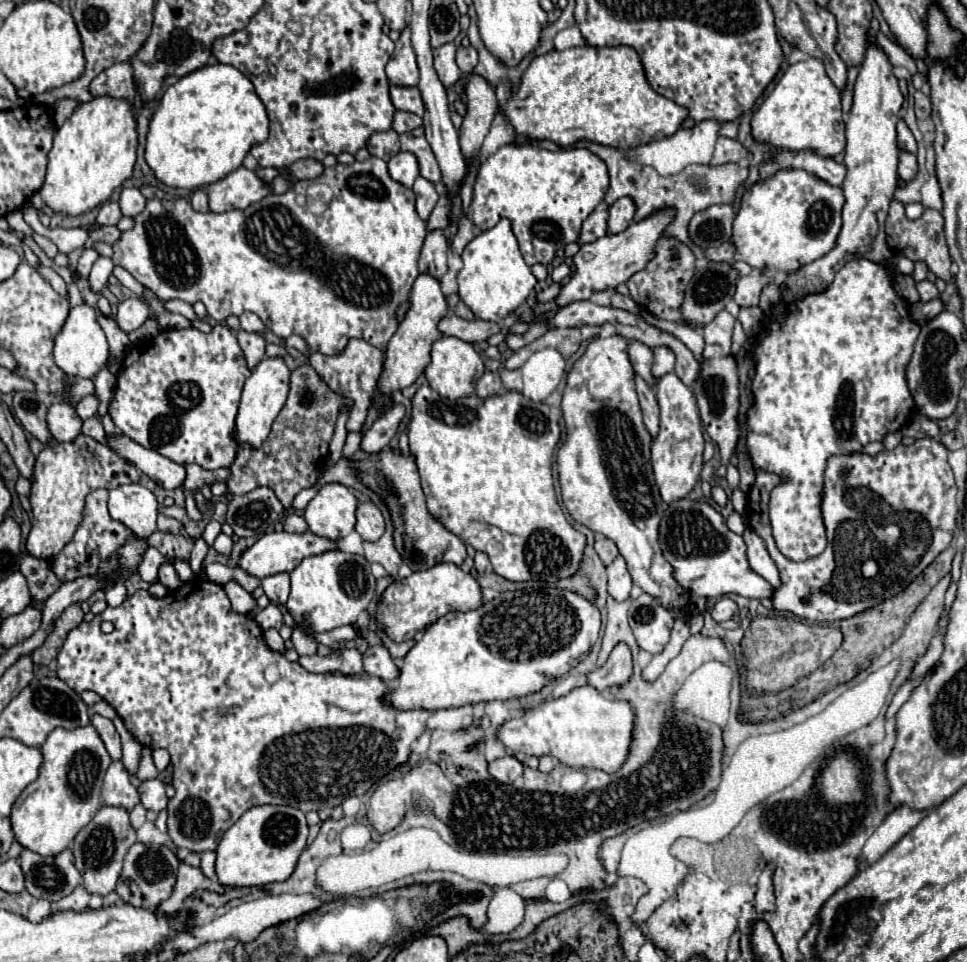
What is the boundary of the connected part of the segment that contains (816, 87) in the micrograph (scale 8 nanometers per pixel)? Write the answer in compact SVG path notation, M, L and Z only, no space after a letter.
M817 58L791 64L765 102L751 118L751 134L757 144L767 144L779 152L813 152L833 158L845 148L845 124L841 114L841 96L825 74L825 66Z

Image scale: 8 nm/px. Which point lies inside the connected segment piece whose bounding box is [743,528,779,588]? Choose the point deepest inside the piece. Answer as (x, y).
(759, 560)

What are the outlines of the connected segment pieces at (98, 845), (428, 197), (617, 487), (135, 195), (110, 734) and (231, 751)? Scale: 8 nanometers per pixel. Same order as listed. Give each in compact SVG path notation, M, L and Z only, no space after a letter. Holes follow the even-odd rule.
M101 806L95 818L75 836L71 846L75 854L75 866L81 872L83 886L89 894L107 896L109 892L115 890L117 878L121 874L123 858L135 842L137 842L137 834L129 822L129 810L119 806Z
M421 176L413 184L413 192L417 194L417 214L419 214L419 218L427 220L433 206L437 204L439 194L437 194L435 186L431 182L427 182L425 178L421 178Z
M611 336L611 338L595 338L595 340L589 342L585 354L575 362L575 366L571 368L571 372L569 372L569 376L567 376L567 386L565 386L565 390L563 390L561 410L563 410L563 418L565 418L565 428L569 428L569 430L573 432L573 438L579 442L579 448L581 448L581 450L579 450L581 476L583 476L583 480L589 484L589 488L591 488L591 490L597 494L597 498L599 498L599 510L597 510L597 508L591 510L591 512L599 512L599 516L597 516L597 518L591 518L589 528L591 528L593 532L601 532L605 538L609 538L611 542L615 542L615 546L619 548L619 554L621 554L621 556L625 558L625 562L627 562L627 568L629 568L629 574L631 574L631 578L633 578L633 584L637 584L643 592L647 592L647 594L655 596L657 600L661 600L661 604L673 606L677 618L683 618L683 616L687 614L687 610L689 610L687 594L685 594L685 590L683 590L681 586L679 586L679 594L677 594L677 582L675 582L673 576L671 576L673 568L671 568L671 564L663 558L663 554L661 554L661 550L659 550L659 542L657 542L657 530L659 530L659 520L661 520L661 516L663 516L663 512L665 512L665 502L661 502L657 484L655 484L655 480L653 480L653 470L651 470L651 462L649 462L651 434L645 430L645 424L643 424L643 420L641 420L641 408L639 408L635 384L633 384L633 366L631 366L629 356L627 356L627 340L625 340L625 338L621 338L621 336Z
M123 188L119 204L123 216L135 216L145 208L145 196L139 192L139 188Z
M97 714L91 718L91 722L97 728L101 740L105 742L105 748L111 754L111 758L113 760L121 760L121 742L119 742L119 734L117 734L113 722L103 718L103 716L97 716Z
M193 578L185 584L181 584L177 590L169 592L163 598L153 598L145 590L137 590L131 598L127 598L121 606L117 608L107 608L103 614L95 616L93 622L81 622L77 628L73 628L57 656L57 676L77 694L91 690L99 694L103 700L107 700L117 714L123 718L127 730L135 736L135 740L145 746L145 748L165 748L171 754L171 764L173 764L173 786L177 790L175 798L169 800L169 838L177 848L189 848L193 852L205 852L205 850L215 850L223 832L233 826L241 814L253 806L259 804L287 804L293 808L299 808L303 812L311 810L321 810L321 808L335 808L339 806L345 798L349 796L361 796L369 792L379 778L385 778L391 774L395 768L405 766L411 756L411 744L419 740L421 734L429 732L427 728L427 718L433 714L429 710L397 710L391 704L385 702L385 696L389 694L389 686L381 682L381 678L373 678L371 674L355 674L355 676L345 676L345 674L311 674L303 666L289 662L281 652L271 650L265 644L263 630L257 626L257 622L247 616L247 614L237 614L231 612L231 602L223 590L221 584L215 584L211 580L203 578ZM111 620L115 624L115 630L111 634L101 632L101 622ZM267 666L277 666L281 678L275 684L269 684L263 676Z

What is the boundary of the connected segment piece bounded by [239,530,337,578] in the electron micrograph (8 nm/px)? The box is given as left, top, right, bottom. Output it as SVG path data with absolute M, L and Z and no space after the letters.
M271 532L261 536L247 552L243 552L239 566L247 572L253 574L257 578L265 578L269 574L279 574L279 572L291 572L303 558L307 556L315 556L315 554L323 554L329 550L337 550L337 544L329 538L317 536L313 532L305 532L305 534L289 534L289 532Z

